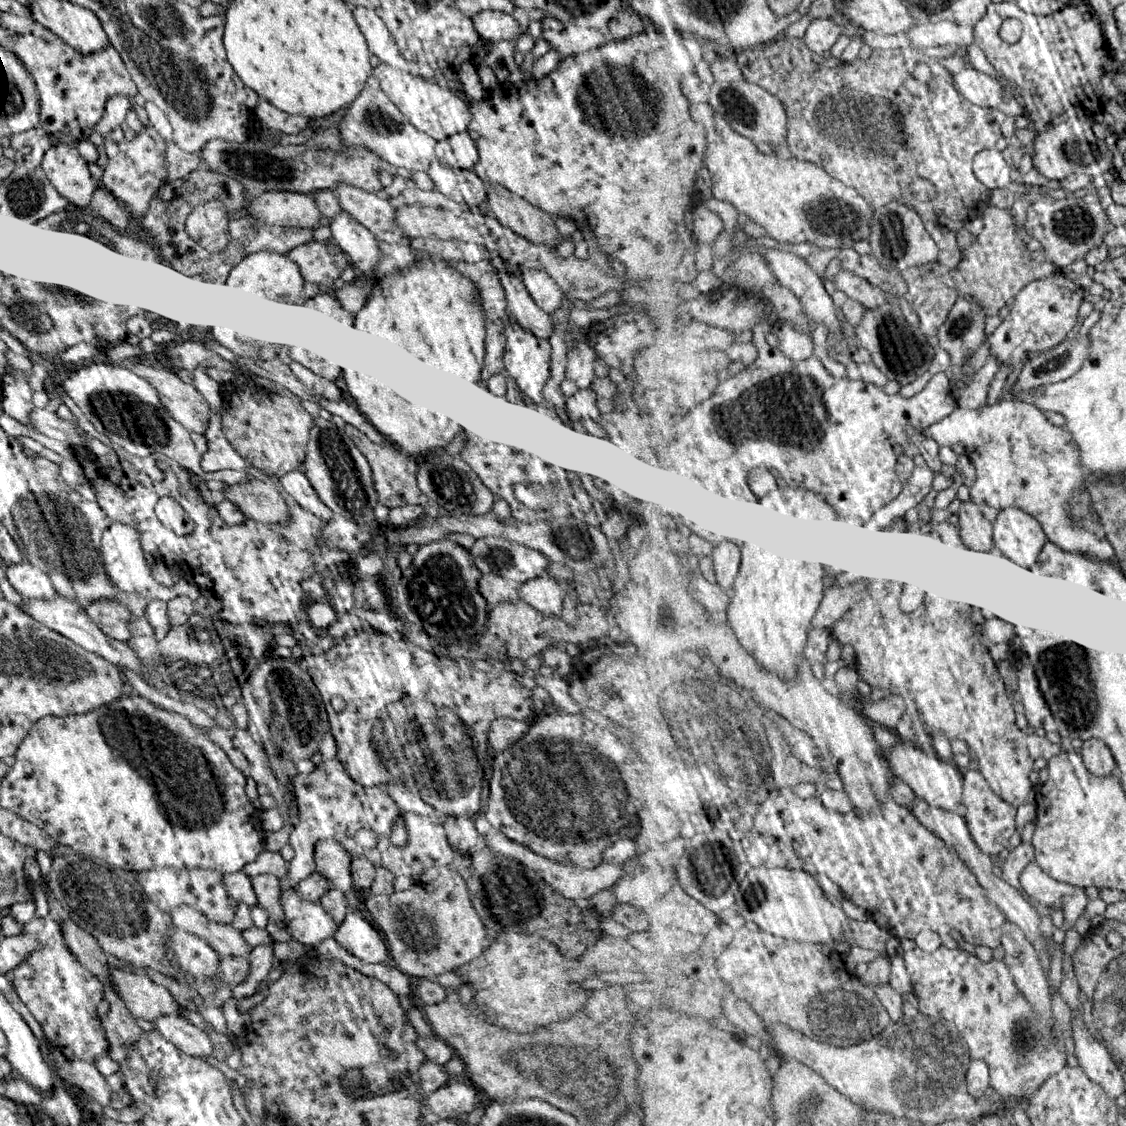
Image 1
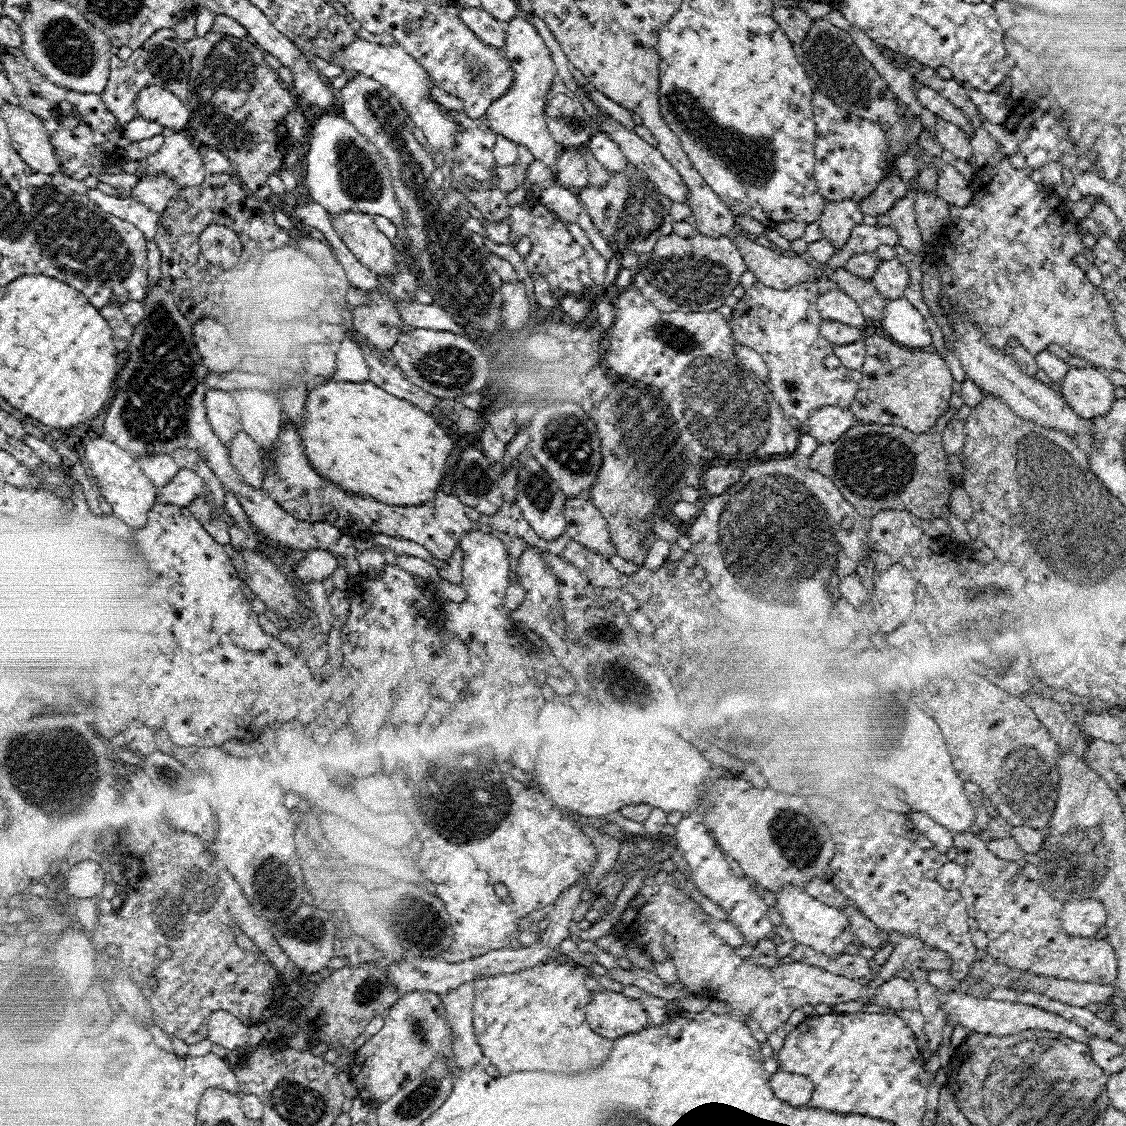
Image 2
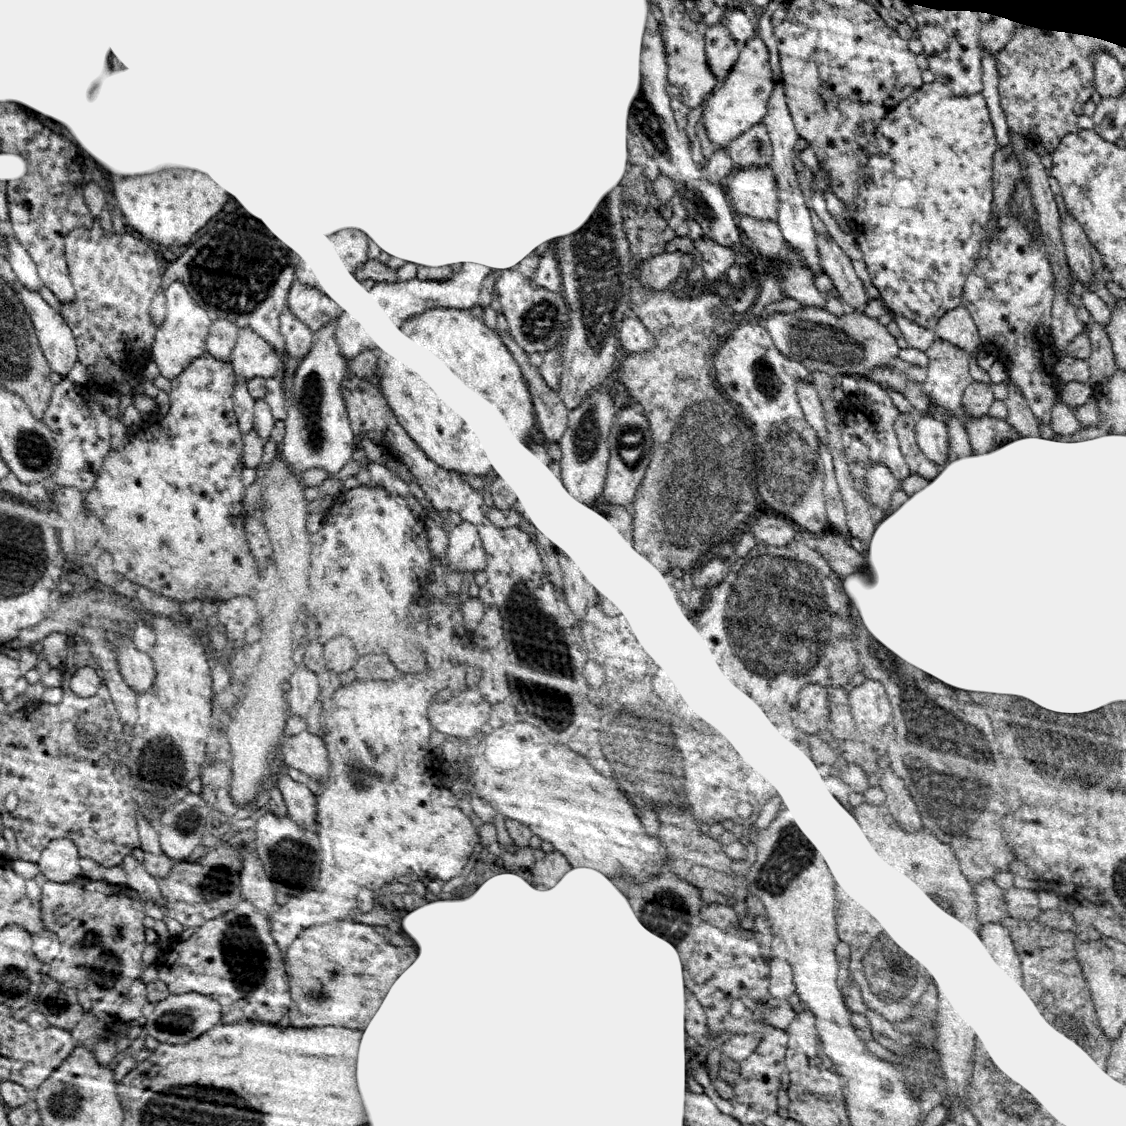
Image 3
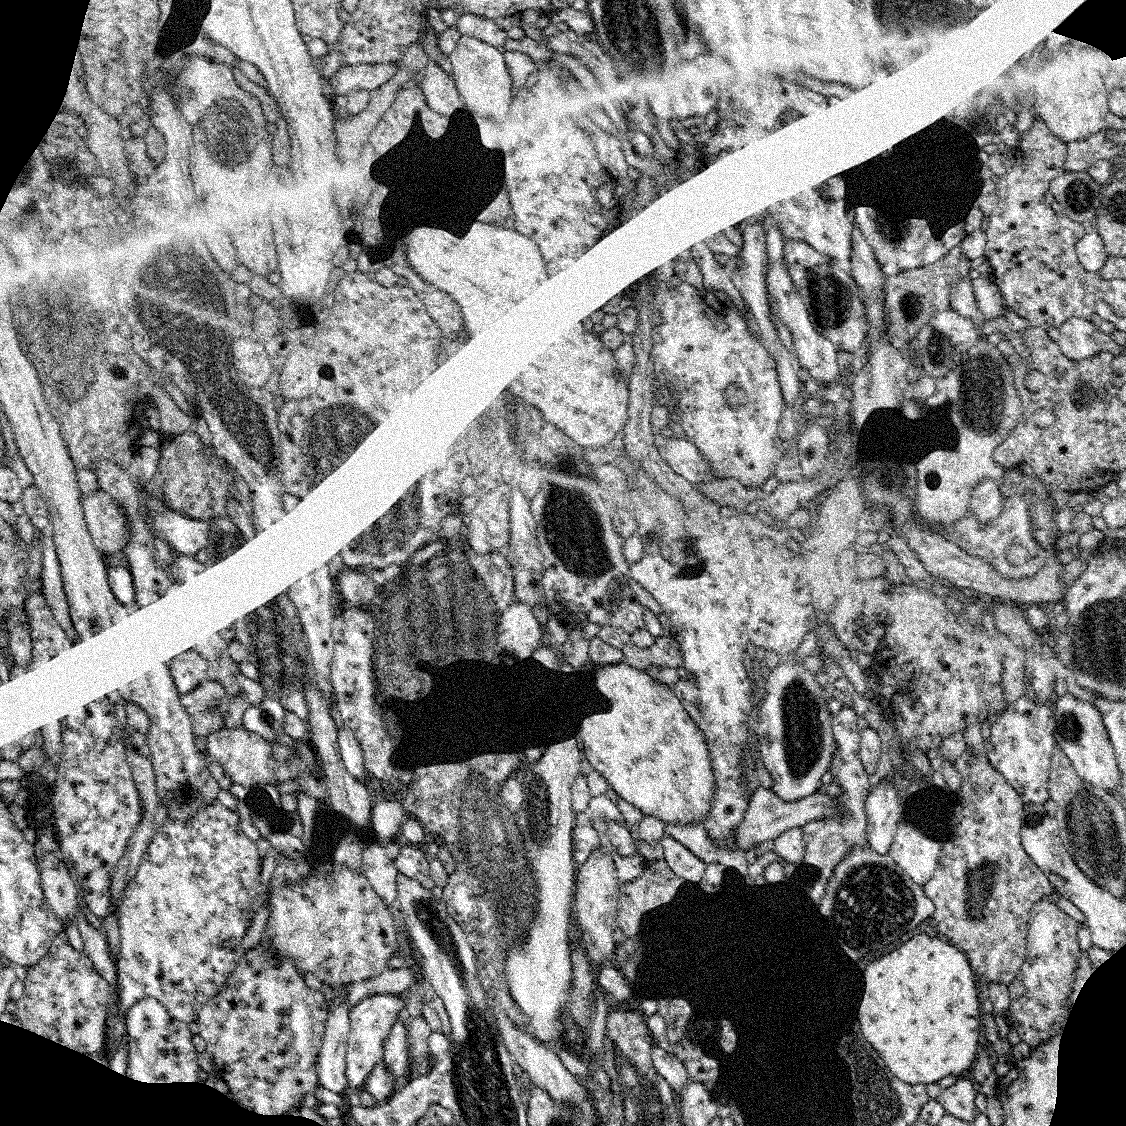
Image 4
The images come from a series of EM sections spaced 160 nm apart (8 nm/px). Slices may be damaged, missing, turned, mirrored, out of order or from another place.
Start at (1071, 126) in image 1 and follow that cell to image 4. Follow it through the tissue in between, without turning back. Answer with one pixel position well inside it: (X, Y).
(1122, 220)

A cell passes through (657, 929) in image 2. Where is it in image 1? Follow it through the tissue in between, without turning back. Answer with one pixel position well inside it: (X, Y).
(936, 656)

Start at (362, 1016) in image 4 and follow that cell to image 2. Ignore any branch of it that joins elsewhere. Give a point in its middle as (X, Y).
(519, 115)

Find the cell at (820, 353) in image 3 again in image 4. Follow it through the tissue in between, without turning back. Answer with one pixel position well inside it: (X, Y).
(250, 761)

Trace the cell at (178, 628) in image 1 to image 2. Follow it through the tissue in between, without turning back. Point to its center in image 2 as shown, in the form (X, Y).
(632, 213)

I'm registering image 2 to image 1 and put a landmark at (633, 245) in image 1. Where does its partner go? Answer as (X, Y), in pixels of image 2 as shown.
(282, 661)

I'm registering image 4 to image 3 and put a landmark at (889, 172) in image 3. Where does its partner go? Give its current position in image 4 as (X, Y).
(230, 938)

